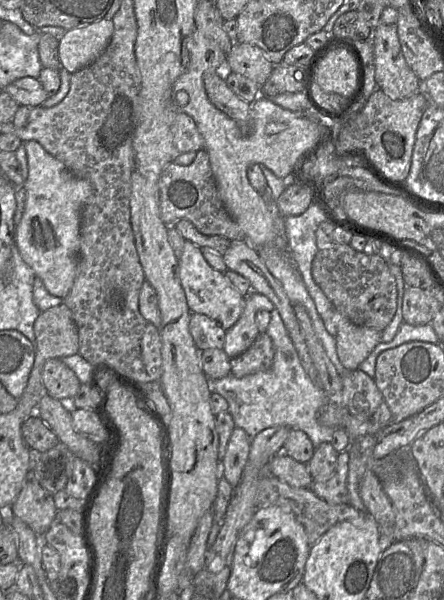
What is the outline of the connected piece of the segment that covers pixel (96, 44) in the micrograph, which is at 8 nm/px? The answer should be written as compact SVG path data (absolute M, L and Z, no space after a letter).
M101 19L66 32L59 40L59 60L70 73L94 62L107 48L113 35L112 20Z

